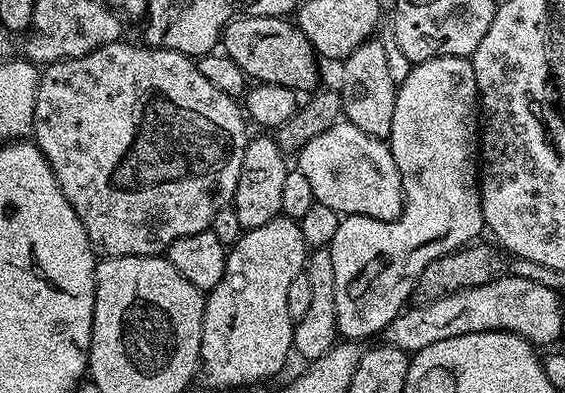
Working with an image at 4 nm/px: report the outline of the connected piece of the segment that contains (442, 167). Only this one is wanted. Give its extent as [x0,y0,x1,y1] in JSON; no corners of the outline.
[329,55,485,341]

